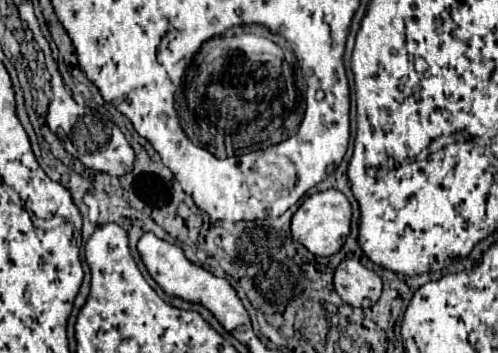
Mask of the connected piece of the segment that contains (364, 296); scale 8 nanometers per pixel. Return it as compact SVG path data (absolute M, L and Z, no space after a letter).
M344 260L334 272L334 288L340 298L356 308L366 308L378 302L382 280L374 270L368 270L358 260Z

